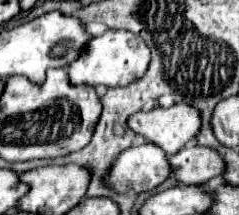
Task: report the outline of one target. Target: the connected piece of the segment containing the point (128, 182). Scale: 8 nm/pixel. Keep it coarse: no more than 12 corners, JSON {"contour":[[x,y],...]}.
{"contour":[[145,142],[119,154],[107,186],[121,194],[157,188],[167,154]]}

